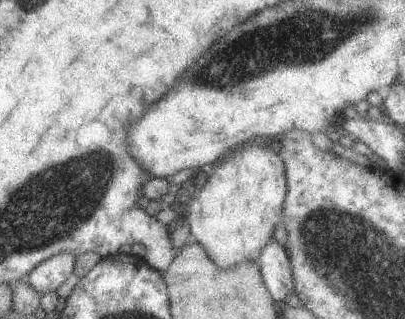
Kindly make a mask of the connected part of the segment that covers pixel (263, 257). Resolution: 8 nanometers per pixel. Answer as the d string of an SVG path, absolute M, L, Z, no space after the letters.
M274 238L260 249L255 259L262 283L268 295L274 301L284 301L288 295L294 293L292 285L292 269L285 247L279 245Z

